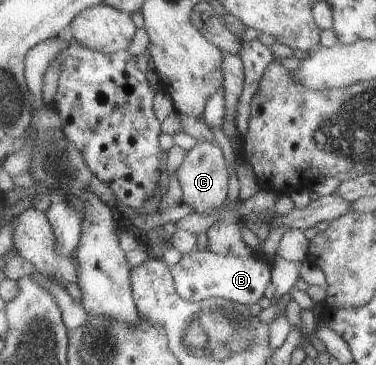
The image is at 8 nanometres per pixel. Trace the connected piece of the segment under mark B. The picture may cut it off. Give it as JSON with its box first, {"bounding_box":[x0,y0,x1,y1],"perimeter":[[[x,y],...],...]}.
{"bounding_box":[171,251,272,304],"perimeter":[[[195,251],[184,255],[172,266],[171,272],[177,291],[190,302],[200,302],[210,297],[222,297],[240,304],[257,303],[265,289],[272,283],[272,264],[269,258],[258,256],[234,258],[211,251]]]}

